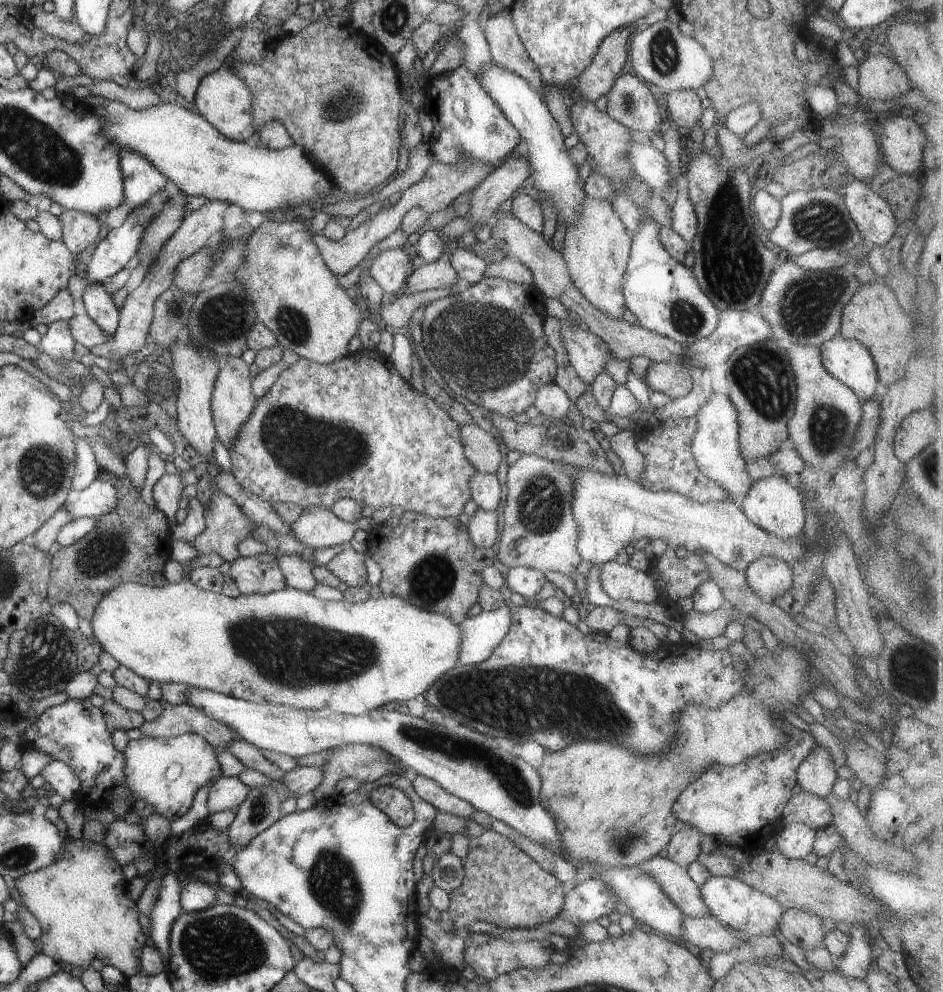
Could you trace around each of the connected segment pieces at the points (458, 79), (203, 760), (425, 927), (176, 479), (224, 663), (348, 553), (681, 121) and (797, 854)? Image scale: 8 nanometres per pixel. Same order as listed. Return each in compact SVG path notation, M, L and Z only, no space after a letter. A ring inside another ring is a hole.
M464 65L438 76L429 76L425 89L427 103L424 109L432 119L434 130L429 149L432 163L456 165L461 155L468 155L470 159L484 161L496 169L522 142L518 129L504 116L478 79Z
M196 733L175 737L143 736L129 740L123 753L125 785L133 792L133 798L145 800L170 822L188 812L199 788L209 780L216 782L222 776L215 748Z
M494 829L471 838L468 855L462 860L465 877L458 888L449 889L450 906L437 921L422 916L419 922L421 936L433 942L440 964L456 976L461 976L465 966L463 952L473 922L486 921L505 929L537 928L558 916L565 899L563 884L553 874Z
M179 472L164 473L153 486L153 497L157 507L164 512L173 527L177 523L176 511L180 508L178 502L182 498L182 490L186 487Z
M189 580L168 583L161 587L127 582L103 594L97 602L92 623L93 636L101 644L104 652L146 680L157 683L182 683L187 687L208 689L253 703L266 702L310 710L328 707L338 714L349 715L364 714L393 700L408 701L421 696L441 674L457 665L461 647L460 624L452 622L446 615L419 609L403 598L381 594L377 599L368 599L359 603L351 603L343 598L339 601L323 601L308 591L288 586L271 593L241 594L239 597L229 597L223 593L202 590Z
M347 545L335 554L325 567L349 587L359 587L366 584L367 566L364 565L364 557L365 554L358 553L353 547Z
M675 90L666 95L666 106L669 116L676 126L693 129L700 123L704 110L703 103L695 90Z
M804 823L785 825L773 837L772 848L789 859L805 859L812 852L816 831Z

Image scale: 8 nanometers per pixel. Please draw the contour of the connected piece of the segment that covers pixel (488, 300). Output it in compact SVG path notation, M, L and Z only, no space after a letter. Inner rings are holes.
M500 277L481 278L459 293L428 304L422 320L425 352L452 392L468 398L482 411L512 418L532 406L542 386L554 382L557 375L557 362L544 352L549 344L543 330L544 310L544 294L535 285L518 284Z

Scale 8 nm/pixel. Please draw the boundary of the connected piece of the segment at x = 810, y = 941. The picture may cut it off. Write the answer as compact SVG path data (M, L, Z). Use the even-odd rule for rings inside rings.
M798 908L784 910L779 920L779 931L786 940L804 951L822 945L826 933L822 919L817 914Z

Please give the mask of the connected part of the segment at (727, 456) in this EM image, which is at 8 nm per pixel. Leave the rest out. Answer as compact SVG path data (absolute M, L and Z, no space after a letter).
M714 393L711 399L700 407L695 414L697 418L697 430L693 434L693 443L691 451L696 459L698 468L710 480L717 482L726 492L728 498L744 498L753 484L752 479L746 471L746 462L738 449L738 412L734 407L734 403L720 393Z

